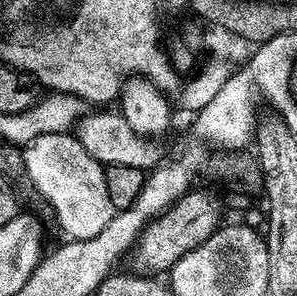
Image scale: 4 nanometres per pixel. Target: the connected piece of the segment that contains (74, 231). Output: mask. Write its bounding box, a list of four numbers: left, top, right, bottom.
[21,131,117,240]

